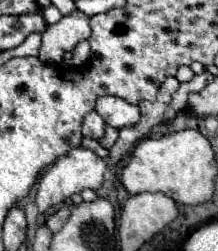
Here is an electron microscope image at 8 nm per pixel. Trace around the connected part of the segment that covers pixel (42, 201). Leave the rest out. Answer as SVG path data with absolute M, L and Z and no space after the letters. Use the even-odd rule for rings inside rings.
M78 147L72 149L68 155L60 157L42 177L38 183L38 193L36 193L36 207L38 213L46 213L52 205L64 203L68 197L72 197L74 193L80 193L82 189L98 189L104 181L104 171L106 171L106 161L102 161L96 153L92 153L90 149Z

